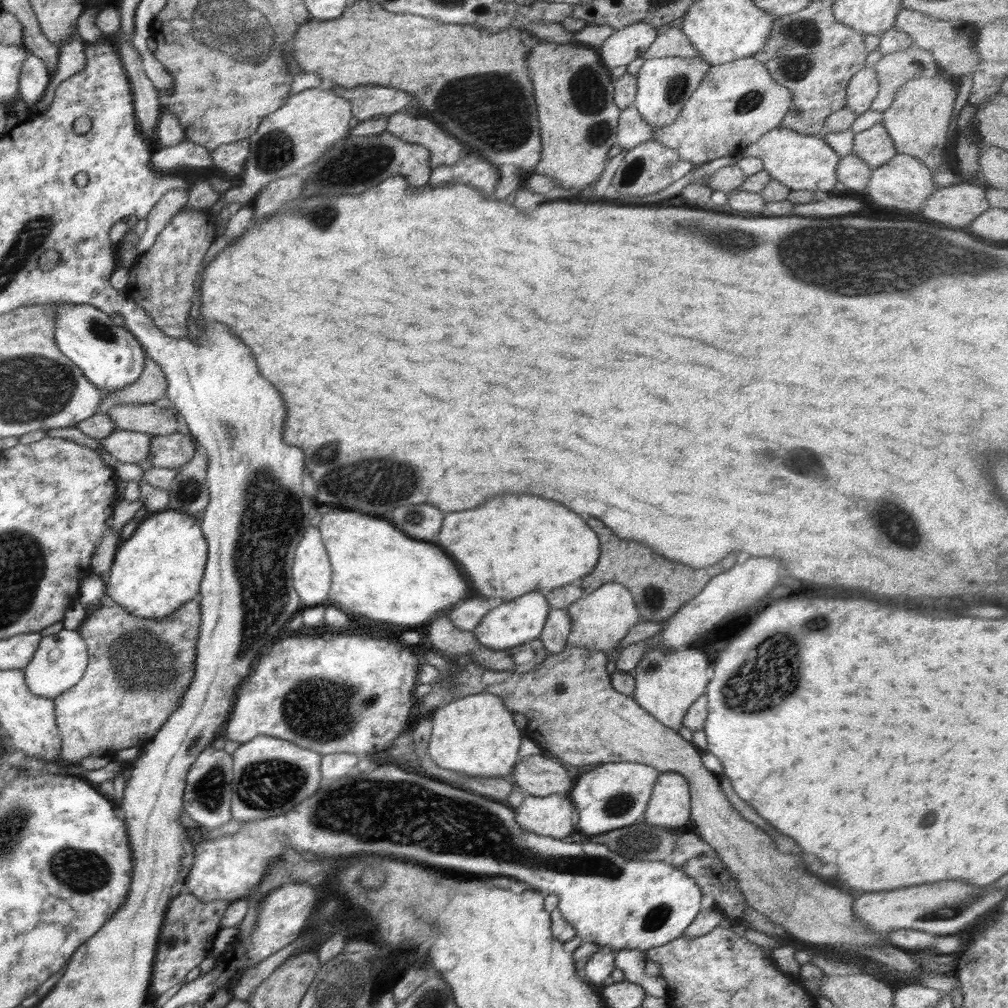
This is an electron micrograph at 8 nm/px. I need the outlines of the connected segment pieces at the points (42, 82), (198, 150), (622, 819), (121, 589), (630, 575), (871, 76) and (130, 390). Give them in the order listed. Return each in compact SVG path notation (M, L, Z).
M31 53L24 65L25 68L21 74L21 99L26 106L31 106L30 110L32 111L36 102L42 98L51 76L41 58Z
M188 140L155 150L150 158L150 168L160 174L180 165L206 168L212 164L210 151Z
M604 763L580 774L567 797L578 809L576 829L584 834L606 834L622 827L644 822L646 807L660 772L645 763Z
M172 509L159 511L148 520L140 522L130 538L120 544L106 584L109 600L123 606L134 616L162 620L198 596L207 559L207 542L200 527L200 519Z
M586 518L586 524L600 538L601 556L596 567L581 578L584 594L593 593L600 585L607 582L620 583L632 593L642 622L666 622L681 606L694 598L711 578L730 570L738 558L738 554L728 554L724 560L718 561L715 565L692 569L691 566L666 560L652 550L646 550L638 542L618 540L618 536L614 536L614 532L596 518Z
M863 66L861 69L860 72L854 74L846 91L845 107L856 114L865 113L879 91L878 78L873 67Z
M152 359L146 361L145 372L134 384L104 394L97 412L104 413L118 405L162 403L167 390L163 370Z

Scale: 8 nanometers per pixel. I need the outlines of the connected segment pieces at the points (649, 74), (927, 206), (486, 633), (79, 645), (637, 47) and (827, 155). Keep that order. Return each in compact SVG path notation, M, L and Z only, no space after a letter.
M660 57L646 59L637 76L637 93L633 105L650 125L663 127L674 122L681 108L706 77L709 63L700 57Z
M961 181L938 188L924 202L920 212L926 218L946 222L950 226L969 226L983 212L992 208L985 197L985 184Z
M539 590L532 591L514 600L503 601L498 607L486 614L472 632L481 645L490 649L500 650L518 646L539 638L539 634L546 626L547 616L551 609L546 597Z
M62 629L54 635L41 637L31 661L22 669L25 671L29 690L39 697L55 699L81 679L88 664L88 657L85 640L78 630Z
M638 22L613 34L599 47L597 52L605 66L612 70L616 66L630 64L640 58L650 48L657 38L658 28Z
M778 126L763 134L757 142L744 147L741 152L744 157L756 157L762 160L763 169L770 174L773 180L788 186L790 190L809 190L818 192L819 196L829 196L834 194L834 185L839 181L836 172L839 157L836 151L828 146L822 138L823 133L818 135L800 134L798 131Z

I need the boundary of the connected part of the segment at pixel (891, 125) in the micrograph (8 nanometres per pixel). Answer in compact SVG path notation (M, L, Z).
M947 76L914 78L897 90L888 109L883 110L881 122L886 127L896 148L896 154L908 154L923 162L930 170L946 168L946 141L950 128L950 112L954 114L954 102L958 90L950 84Z

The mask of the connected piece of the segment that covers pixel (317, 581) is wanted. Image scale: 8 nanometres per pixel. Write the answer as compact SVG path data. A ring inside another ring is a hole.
M308 528L296 548L296 560L292 566L294 588L304 606L328 600L331 564L316 528Z

